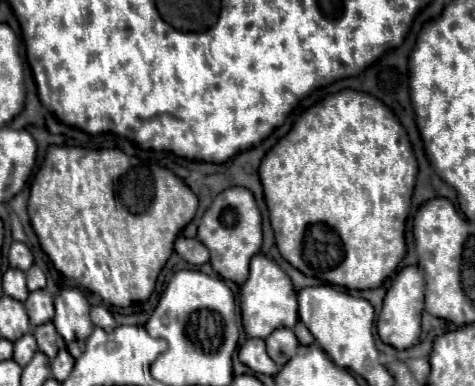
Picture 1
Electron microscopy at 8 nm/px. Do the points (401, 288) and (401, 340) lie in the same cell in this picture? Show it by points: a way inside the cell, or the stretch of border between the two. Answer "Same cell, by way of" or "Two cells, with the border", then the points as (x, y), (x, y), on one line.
Same cell, by way of (402, 331)

